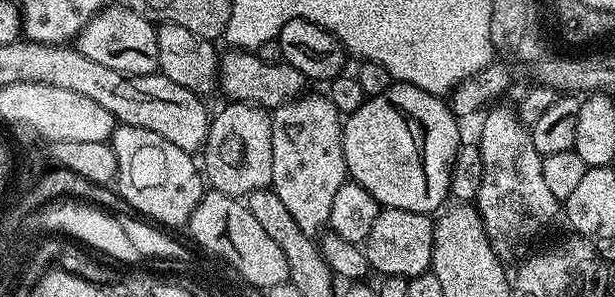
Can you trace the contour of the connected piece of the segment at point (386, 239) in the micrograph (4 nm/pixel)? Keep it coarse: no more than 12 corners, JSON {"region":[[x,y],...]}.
{"region":[[380,208],[365,242],[370,268],[408,279],[428,272],[435,221]]}

